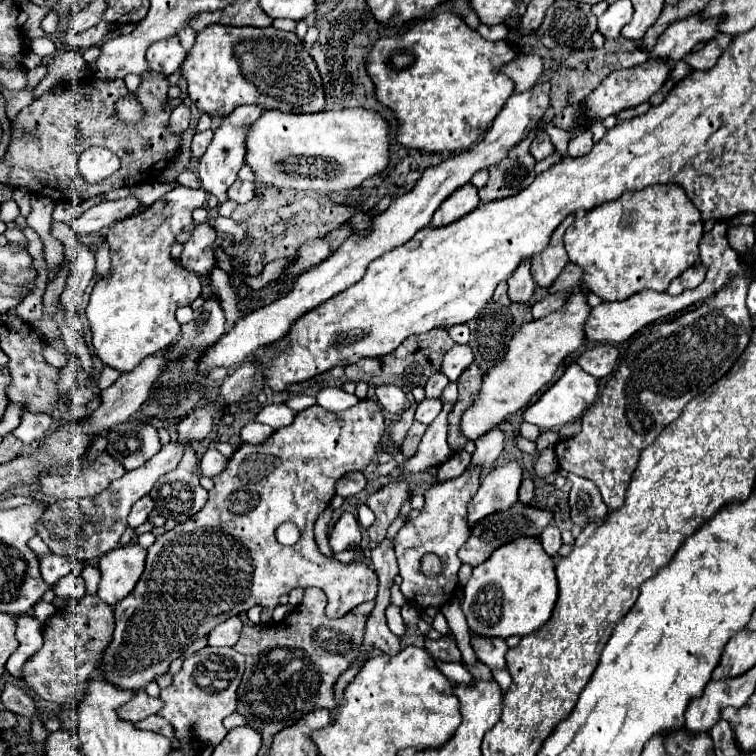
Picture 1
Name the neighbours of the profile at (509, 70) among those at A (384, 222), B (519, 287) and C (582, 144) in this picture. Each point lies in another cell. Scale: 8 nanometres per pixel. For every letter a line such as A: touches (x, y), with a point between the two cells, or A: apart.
A: touches (526, 90)
B: apart
C: apart

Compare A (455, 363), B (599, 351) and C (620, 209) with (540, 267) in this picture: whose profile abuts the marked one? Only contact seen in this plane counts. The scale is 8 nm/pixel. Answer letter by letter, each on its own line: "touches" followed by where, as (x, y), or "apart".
A: apart
B: apart
C: touches (563, 240)

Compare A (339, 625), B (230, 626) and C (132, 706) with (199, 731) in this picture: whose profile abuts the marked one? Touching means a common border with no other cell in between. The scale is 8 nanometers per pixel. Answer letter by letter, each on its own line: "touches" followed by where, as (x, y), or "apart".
A: touches (242, 674)
B: touches (219, 646)
C: touches (161, 705)

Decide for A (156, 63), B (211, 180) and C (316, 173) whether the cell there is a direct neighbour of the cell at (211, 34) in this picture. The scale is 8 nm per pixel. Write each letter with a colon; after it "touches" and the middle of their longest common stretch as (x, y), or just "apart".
A: touches (182, 60)
B: touches (244, 104)
C: touches (293, 112)

